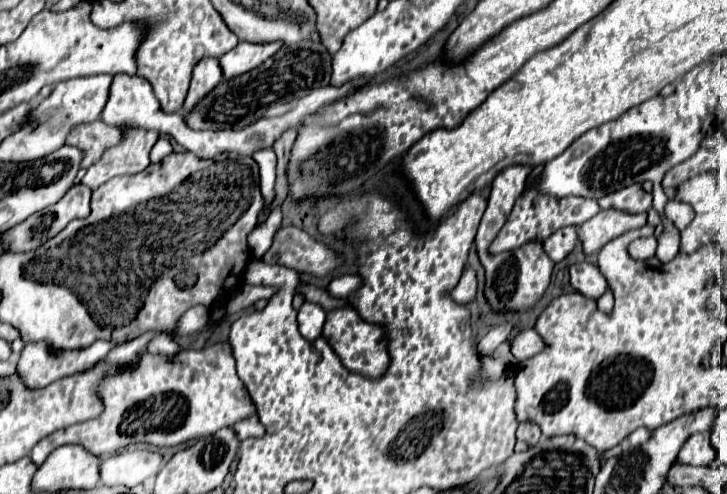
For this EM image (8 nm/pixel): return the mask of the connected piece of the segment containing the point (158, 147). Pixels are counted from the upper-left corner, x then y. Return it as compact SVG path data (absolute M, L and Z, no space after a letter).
M158 138L158 142L154 144L154 148L152 148L152 152L150 152L150 162L160 162L166 154L170 154L172 152L172 146L170 146L170 142L168 142L168 138Z

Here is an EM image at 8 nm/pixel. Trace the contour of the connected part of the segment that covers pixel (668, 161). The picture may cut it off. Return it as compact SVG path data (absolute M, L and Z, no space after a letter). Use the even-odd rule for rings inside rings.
M654 96L620 118L606 122L586 136L580 136L564 154L556 156L538 178L538 192L550 196L584 196L600 200L606 194L632 186L636 182L654 180L656 182L656 210L662 214L668 202L662 192L662 176L674 164L690 158L700 140L704 138L698 122L682 122L676 114L676 100L672 96Z

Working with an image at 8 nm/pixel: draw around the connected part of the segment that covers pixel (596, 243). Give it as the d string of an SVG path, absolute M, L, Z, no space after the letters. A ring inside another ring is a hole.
M600 210L598 216L590 218L580 226L578 234L584 244L584 254L602 250L610 240L618 238L624 232L642 228L646 224L646 214L626 214L620 210Z

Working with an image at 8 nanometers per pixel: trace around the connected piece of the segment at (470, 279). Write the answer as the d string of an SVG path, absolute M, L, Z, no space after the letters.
M466 268L460 282L456 284L454 290L450 290L450 298L458 304L466 304L470 300L474 300L476 294L476 274L472 268Z

